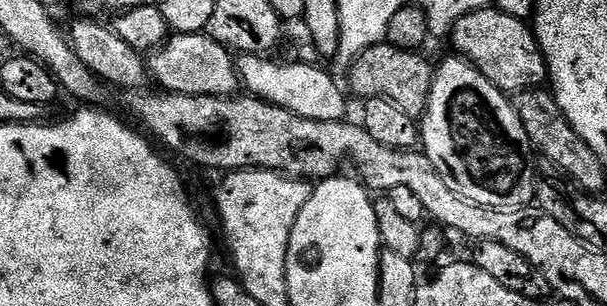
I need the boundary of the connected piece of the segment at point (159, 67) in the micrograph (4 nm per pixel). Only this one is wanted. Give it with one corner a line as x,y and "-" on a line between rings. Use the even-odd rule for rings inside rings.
208,33
173,34
166,38
162,46
150,53
147,70
158,82
162,91
171,94
190,94
191,96
219,96
227,98
236,95
239,79
235,58
223,44
219,44

